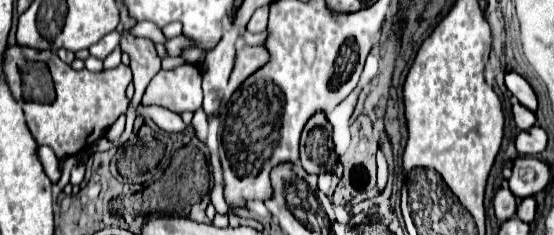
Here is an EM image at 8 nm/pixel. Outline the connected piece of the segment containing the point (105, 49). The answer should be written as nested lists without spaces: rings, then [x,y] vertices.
[[[109,32],[97,44],[93,44],[89,48],[89,52],[91,52],[91,56],[97,56],[97,58],[105,60],[105,56],[109,56],[119,46],[119,40],[121,40],[121,34],[119,32]]]

